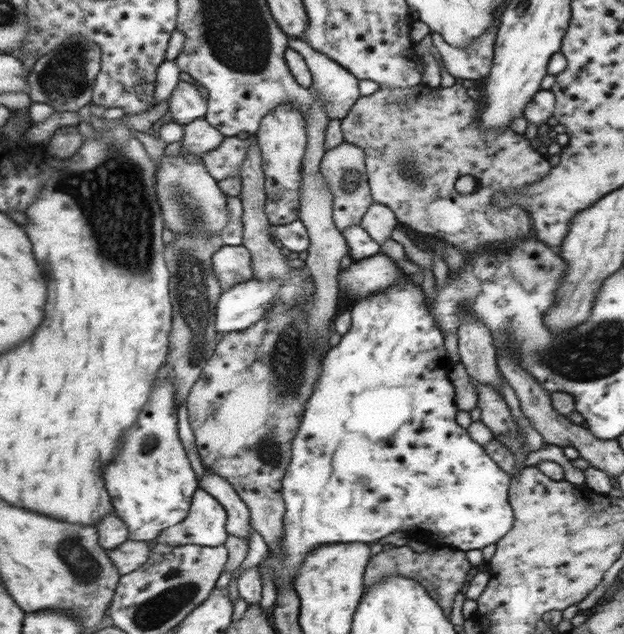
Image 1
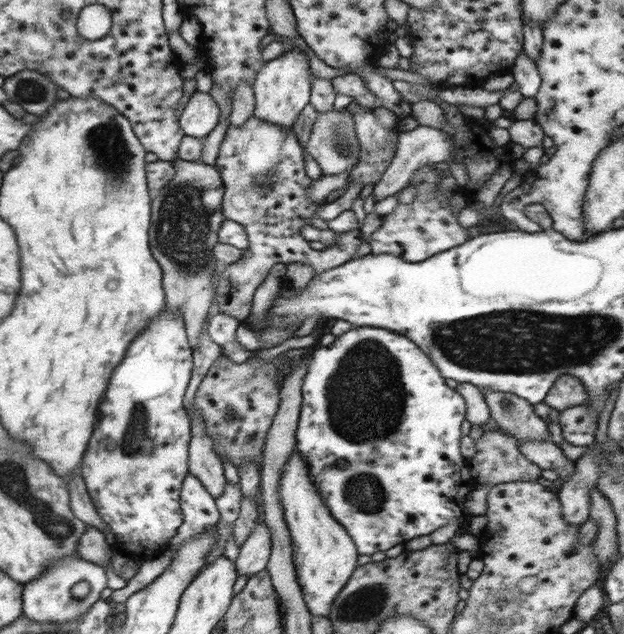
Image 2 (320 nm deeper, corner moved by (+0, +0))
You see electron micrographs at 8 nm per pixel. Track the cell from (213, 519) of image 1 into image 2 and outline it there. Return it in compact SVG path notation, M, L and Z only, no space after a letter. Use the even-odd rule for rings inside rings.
M194 475L185 476L179 497L183 523L178 528L176 536L168 542L172 551L180 544L188 542L195 534L210 532L217 528L216 524L221 517L216 499Z

